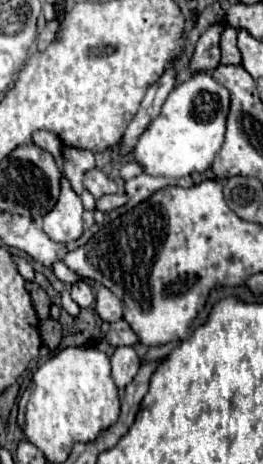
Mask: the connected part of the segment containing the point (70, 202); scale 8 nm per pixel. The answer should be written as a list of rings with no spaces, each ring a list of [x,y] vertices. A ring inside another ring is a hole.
[[[61,179],[61,195],[51,213],[43,219],[43,229],[57,243],[73,243],[83,235],[83,203],[79,195],[69,187],[69,181]]]

